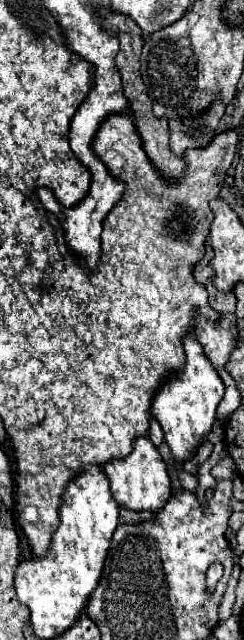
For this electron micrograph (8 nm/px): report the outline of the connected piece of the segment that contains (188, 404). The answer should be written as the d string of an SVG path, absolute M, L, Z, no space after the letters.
M188 334L184 338L184 350L186 350L184 370L180 374L170 376L168 382L160 388L160 392L156 392L156 398L152 400L152 414L164 430L164 438L176 462L192 458L198 446L206 442L206 434L212 432L216 422L216 408L224 398L224 384L218 372L212 368L210 360L204 356L204 350L194 340L194 336Z

